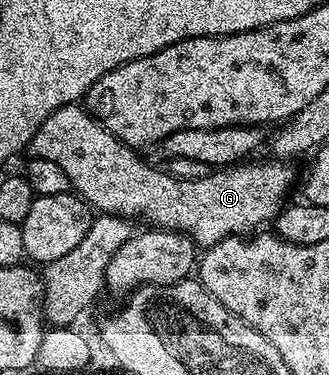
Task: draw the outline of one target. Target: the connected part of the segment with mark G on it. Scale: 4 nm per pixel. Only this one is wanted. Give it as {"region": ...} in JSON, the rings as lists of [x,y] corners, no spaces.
{"region":[[[79,103],[67,104],[54,110],[54,114],[50,114],[50,118],[46,118],[42,126],[38,126],[30,145],[30,152],[32,156],[47,158],[49,162],[58,162],[58,167],[66,173],[71,191],[97,213],[105,216],[122,216],[132,222],[145,220],[148,223],[145,225],[153,229],[180,232],[184,236],[189,236],[204,250],[231,236],[251,233],[267,225],[264,224],[267,220],[268,223],[275,221],[281,208],[285,207],[289,199],[288,191],[296,180],[293,165],[275,158],[267,158],[268,160],[262,161],[261,164],[241,162],[223,170],[213,171],[206,178],[179,180],[163,167],[149,164],[137,149],[114,138],[114,134],[103,128],[90,115],[87,107]]]}

